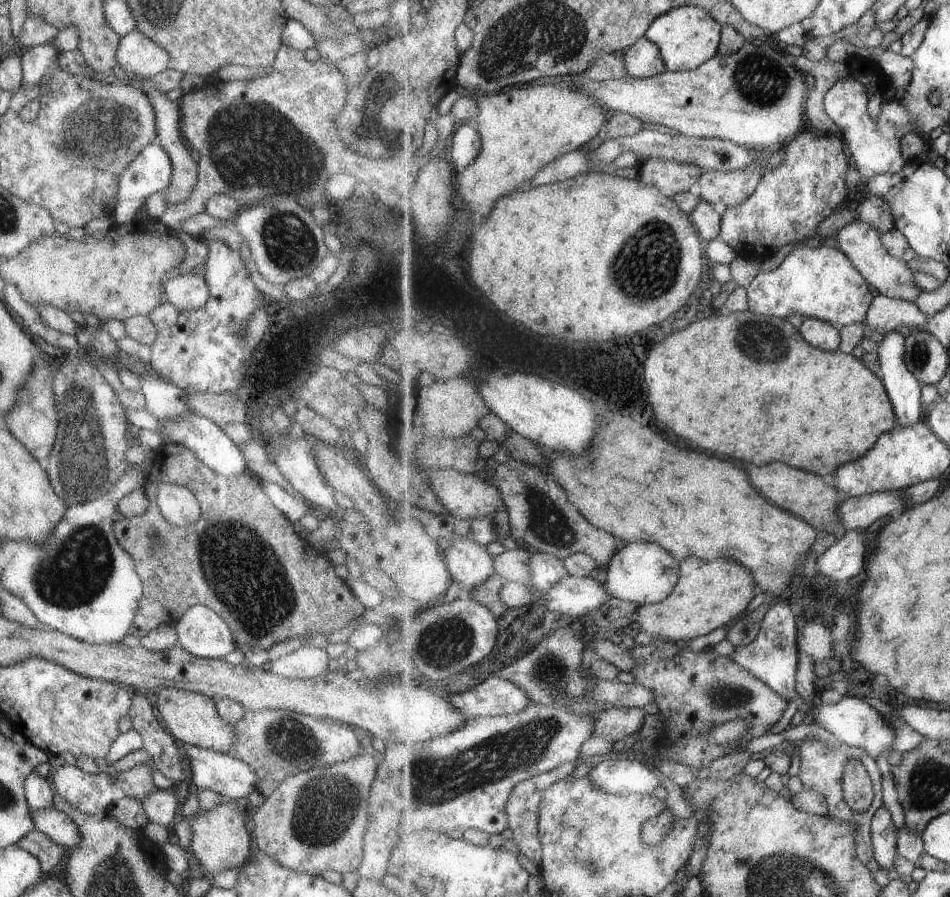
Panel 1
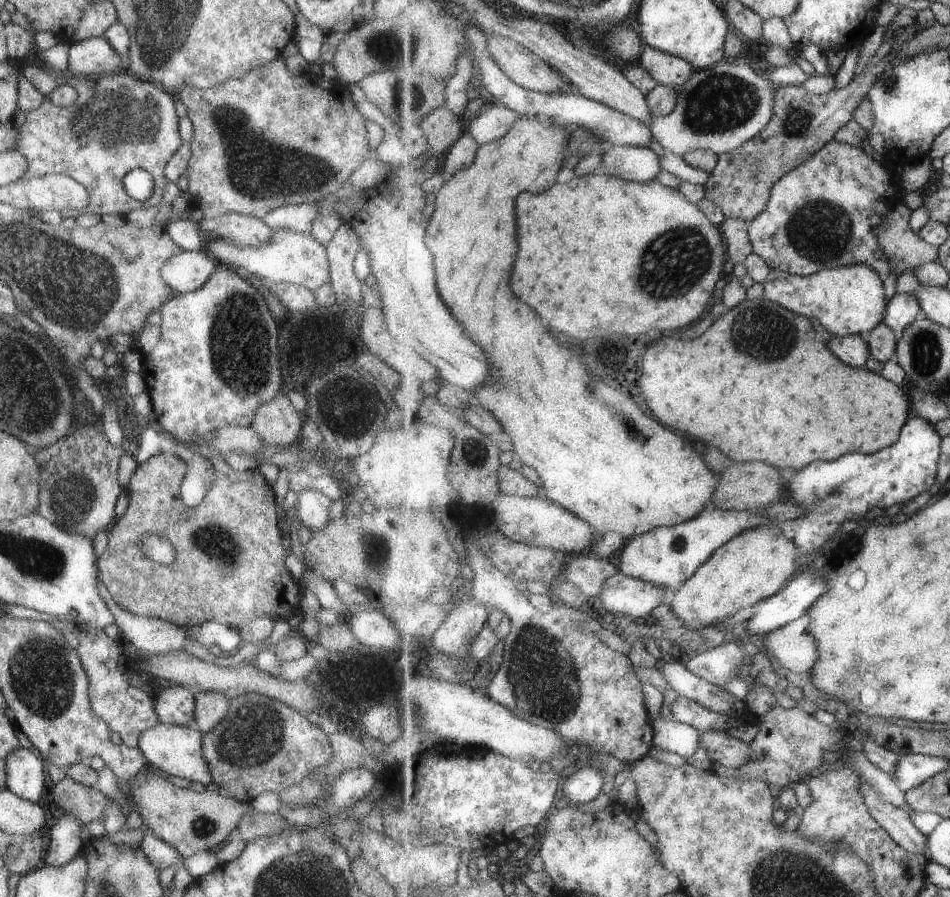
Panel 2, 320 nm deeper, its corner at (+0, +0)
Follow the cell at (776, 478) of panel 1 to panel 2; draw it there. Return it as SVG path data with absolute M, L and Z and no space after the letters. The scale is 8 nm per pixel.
M709 448L709 452L703 458L707 458L707 466L711 466L715 474L719 474L719 486L715 488L712 498L715 508L728 511L750 511L766 507L775 500L775 484L781 474L777 467L763 464L763 462L733 462L717 448Z

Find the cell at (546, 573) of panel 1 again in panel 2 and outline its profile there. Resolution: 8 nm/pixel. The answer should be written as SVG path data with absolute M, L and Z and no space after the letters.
M581 553L571 557L563 580L572 582L579 591L592 600L603 592L605 583L620 572L620 568L611 560L595 554Z

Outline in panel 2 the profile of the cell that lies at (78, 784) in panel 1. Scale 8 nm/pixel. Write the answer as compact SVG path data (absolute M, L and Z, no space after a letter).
M60 812L49 830L44 864L56 867L67 864L81 850L78 834L82 827L72 813Z

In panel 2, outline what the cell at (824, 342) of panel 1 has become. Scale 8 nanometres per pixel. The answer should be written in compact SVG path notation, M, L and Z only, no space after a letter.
M832 335L830 340L831 350L835 354L839 354L839 358L843 358L843 362L847 362L849 366L855 366L855 368L866 368L865 364L872 356L866 337L861 335L844 337Z

